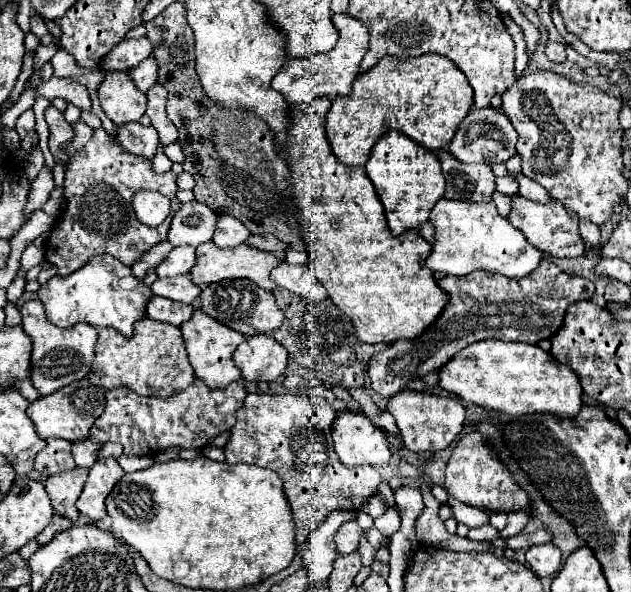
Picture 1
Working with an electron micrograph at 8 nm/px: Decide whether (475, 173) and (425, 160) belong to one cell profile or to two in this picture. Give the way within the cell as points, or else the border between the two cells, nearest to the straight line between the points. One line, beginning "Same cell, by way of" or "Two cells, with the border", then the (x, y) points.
Two cells, with the border (436, 151), (438, 161), (441, 163), (443, 176), (446, 180), (446, 190), (444, 197)

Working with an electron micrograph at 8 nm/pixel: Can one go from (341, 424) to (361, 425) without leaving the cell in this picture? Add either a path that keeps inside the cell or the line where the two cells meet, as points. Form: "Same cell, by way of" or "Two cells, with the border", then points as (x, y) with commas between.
Same cell, by way of (351, 423)

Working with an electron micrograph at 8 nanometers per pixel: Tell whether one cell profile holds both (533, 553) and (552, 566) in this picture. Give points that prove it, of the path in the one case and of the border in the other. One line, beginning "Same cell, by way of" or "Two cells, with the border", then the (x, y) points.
Same cell, by way of (543, 558)

